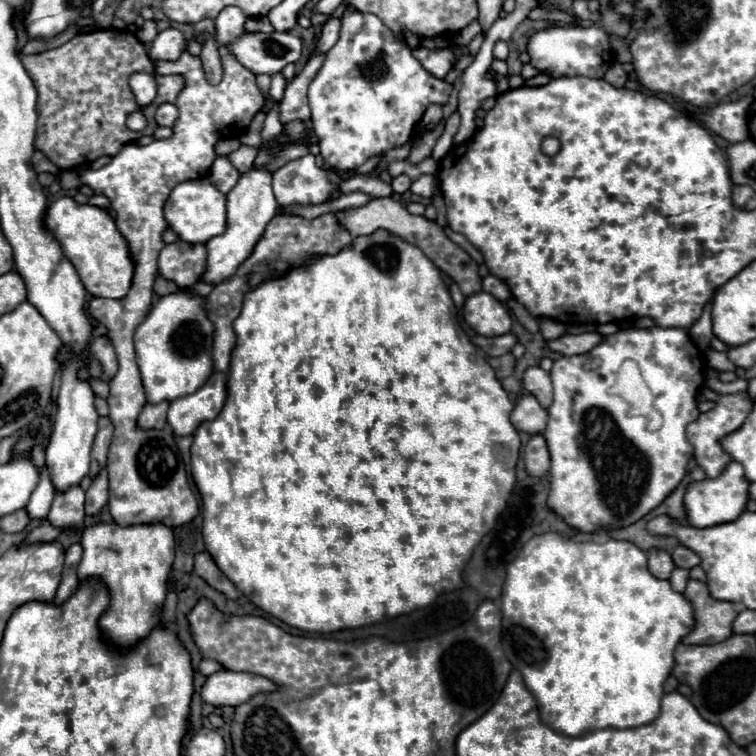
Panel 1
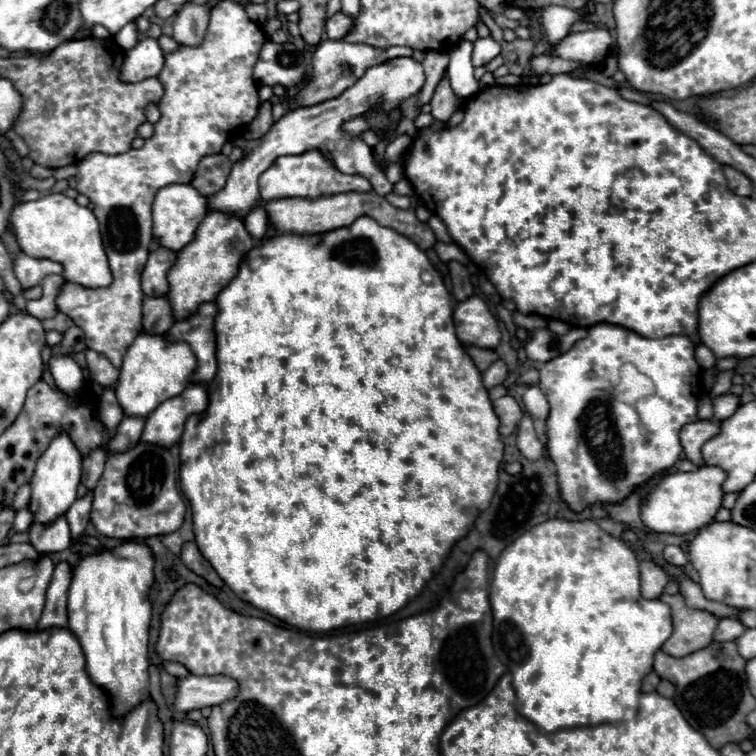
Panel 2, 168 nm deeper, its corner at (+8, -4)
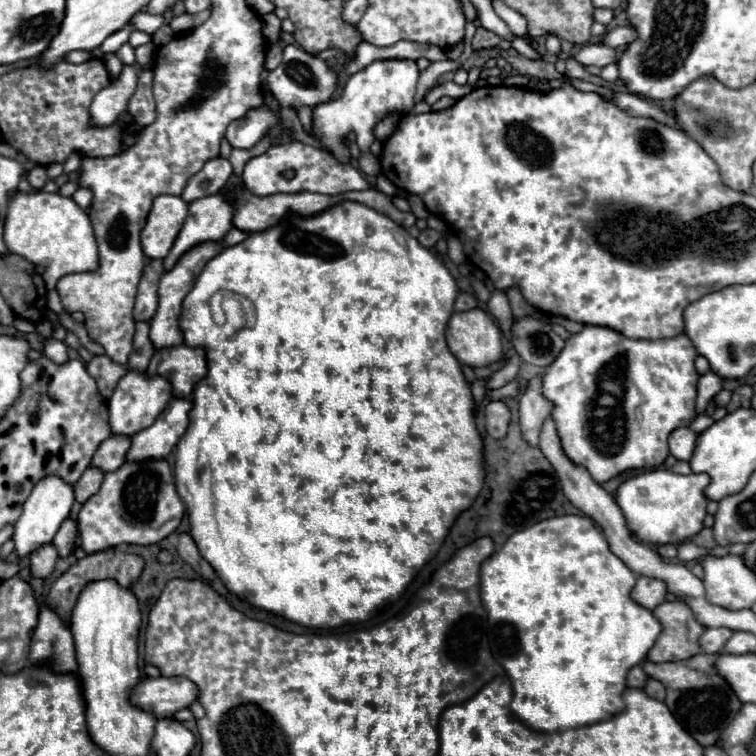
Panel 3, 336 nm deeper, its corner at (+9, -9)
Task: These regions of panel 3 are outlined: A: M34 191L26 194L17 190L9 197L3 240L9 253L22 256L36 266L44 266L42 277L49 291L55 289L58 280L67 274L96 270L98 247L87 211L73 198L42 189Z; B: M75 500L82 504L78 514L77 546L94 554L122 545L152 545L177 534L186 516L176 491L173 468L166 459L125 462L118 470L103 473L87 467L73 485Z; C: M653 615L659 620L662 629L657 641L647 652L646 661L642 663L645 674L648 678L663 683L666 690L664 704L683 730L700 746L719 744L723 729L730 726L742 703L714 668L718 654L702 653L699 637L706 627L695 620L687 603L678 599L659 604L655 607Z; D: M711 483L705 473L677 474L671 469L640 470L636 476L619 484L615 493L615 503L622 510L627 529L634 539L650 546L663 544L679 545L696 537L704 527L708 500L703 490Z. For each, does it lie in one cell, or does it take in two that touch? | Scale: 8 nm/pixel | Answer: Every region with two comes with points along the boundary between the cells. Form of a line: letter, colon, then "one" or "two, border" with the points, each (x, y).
A: one
B: two, border (104, 473), (98, 492), (91, 495), (82, 504)
C: two, border (701, 653), (699, 652), (686, 659), (678, 659), (676, 661), (656, 662), (646, 660)
D: one

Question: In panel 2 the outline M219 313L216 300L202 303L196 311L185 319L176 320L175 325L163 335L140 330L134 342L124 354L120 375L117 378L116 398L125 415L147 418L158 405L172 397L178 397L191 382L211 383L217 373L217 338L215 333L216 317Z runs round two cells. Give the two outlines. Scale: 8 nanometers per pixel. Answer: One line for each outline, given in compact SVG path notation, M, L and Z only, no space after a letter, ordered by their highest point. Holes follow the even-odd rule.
M216 300L202 303L185 319L176 320L165 335L171 340L186 341L197 360L191 382L211 383L217 373L216 317L219 313Z
M140 330L124 354L117 378L116 398L125 415L147 418L158 405L178 397L191 383L197 360L186 341L171 340L165 334L156 335Z

